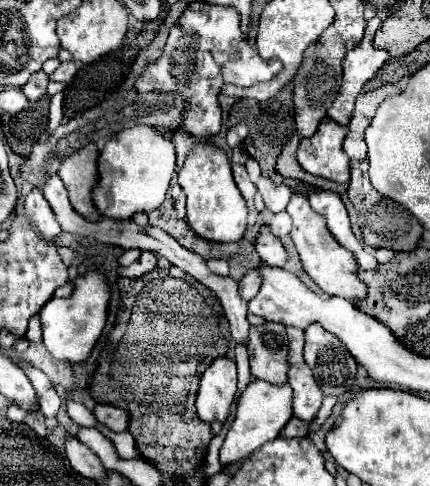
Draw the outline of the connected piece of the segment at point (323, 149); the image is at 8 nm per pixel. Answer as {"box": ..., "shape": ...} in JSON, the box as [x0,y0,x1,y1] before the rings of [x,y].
{"box":[297,117,349,183],"shape":[[[325,117],[313,137],[301,139],[297,149],[299,165],[313,175],[335,183],[349,181],[349,157],[341,151],[347,127]]]}

